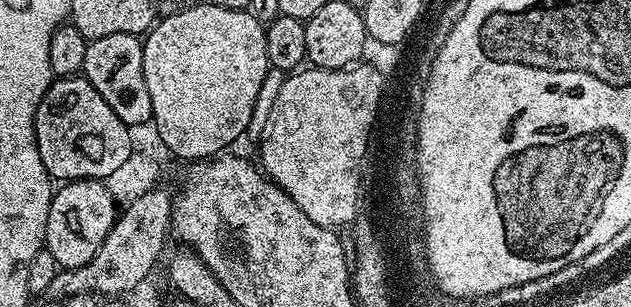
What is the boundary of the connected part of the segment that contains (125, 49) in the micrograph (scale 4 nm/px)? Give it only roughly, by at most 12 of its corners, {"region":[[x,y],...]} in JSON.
{"region":[[88,42],[84,79],[129,126],[152,120],[144,45]]}

